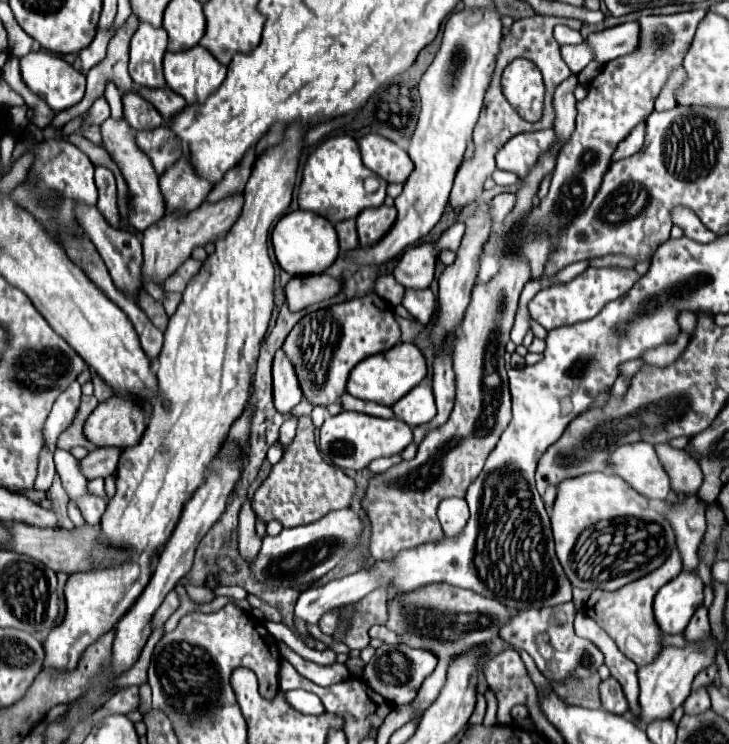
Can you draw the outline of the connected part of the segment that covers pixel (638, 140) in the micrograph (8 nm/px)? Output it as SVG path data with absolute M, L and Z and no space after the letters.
M642 122L642 124L638 124L638 126L626 136L626 140L616 148L616 152L614 152L614 162L616 162L616 160L622 160L622 158L626 158L626 156L636 154L636 152L640 150L640 146L644 144L644 136L646 136L646 124Z

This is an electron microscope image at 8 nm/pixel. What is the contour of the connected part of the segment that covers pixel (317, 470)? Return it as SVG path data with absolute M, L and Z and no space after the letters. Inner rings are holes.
M300 416L296 436L290 446L286 446L282 460L272 466L268 478L254 492L252 510L264 522L278 520L284 528L294 528L298 524L310 524L332 510L348 508L354 490L354 478L346 476L338 466L326 464L322 460L320 450L314 442L314 424L310 416Z

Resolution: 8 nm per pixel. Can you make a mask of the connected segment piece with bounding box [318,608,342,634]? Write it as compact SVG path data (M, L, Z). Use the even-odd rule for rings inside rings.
M342 608L330 610L330 614L324 614L324 616L322 616L322 622L318 622L318 626L320 626L320 630L322 630L324 634L334 634L334 626L338 626L338 614L342 614L340 610L342 610Z

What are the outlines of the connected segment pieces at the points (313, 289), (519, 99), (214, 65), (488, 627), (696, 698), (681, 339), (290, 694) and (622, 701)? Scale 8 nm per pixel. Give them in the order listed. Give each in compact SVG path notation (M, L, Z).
M328 274L294 276L286 286L286 304L292 312L298 312L316 302L334 298L340 292L340 288L342 282Z
M514 60L510 66L506 66L506 72L502 74L502 94L516 94L514 98L508 98L512 106L522 114L522 118L538 120L542 116L542 100L544 100L544 84L542 76L536 70L536 66L530 60Z
M194 46L182 52L166 52L164 54L164 78L170 90L184 96L188 104L204 102L226 78L226 66L222 66L206 48Z
M434 582L430 586L398 594L396 598L392 598L388 602L386 628L396 632L402 638L402 644L406 644L410 648L430 650L432 654L438 656L438 670L434 670L434 674L430 674L424 680L424 684L414 700L414 708L420 714L426 710L426 706L430 706L434 702L440 688L444 686L446 668L448 668L450 660L458 654L464 654L468 648L472 648L476 644L492 642L498 636L498 630L504 626L504 622L508 622L510 614L512 614L512 610L502 606L498 600L484 598L480 594L474 594L472 590L456 588L446 582L442 582L442 584Z
M702 686L698 690L692 690L690 696L684 702L684 712L686 714L700 714L702 710L708 710L708 708L710 708L710 696L708 696L706 686Z
M681 331L676 342L672 344L661 345L656 349L646 351L642 356L642 359L651 365L666 367L672 362L676 361L676 358L684 352L688 345L689 337Z
M295 689L287 691L285 692L285 698L292 708L296 708L296 710L302 712L302 714L320 716L320 714L326 712L324 706L322 706L322 702L320 702L320 698L305 690Z
M608 678L600 682L600 698L602 698L602 708L612 712L612 714L626 714L628 712L628 702L622 692L622 686L618 684L616 678Z

